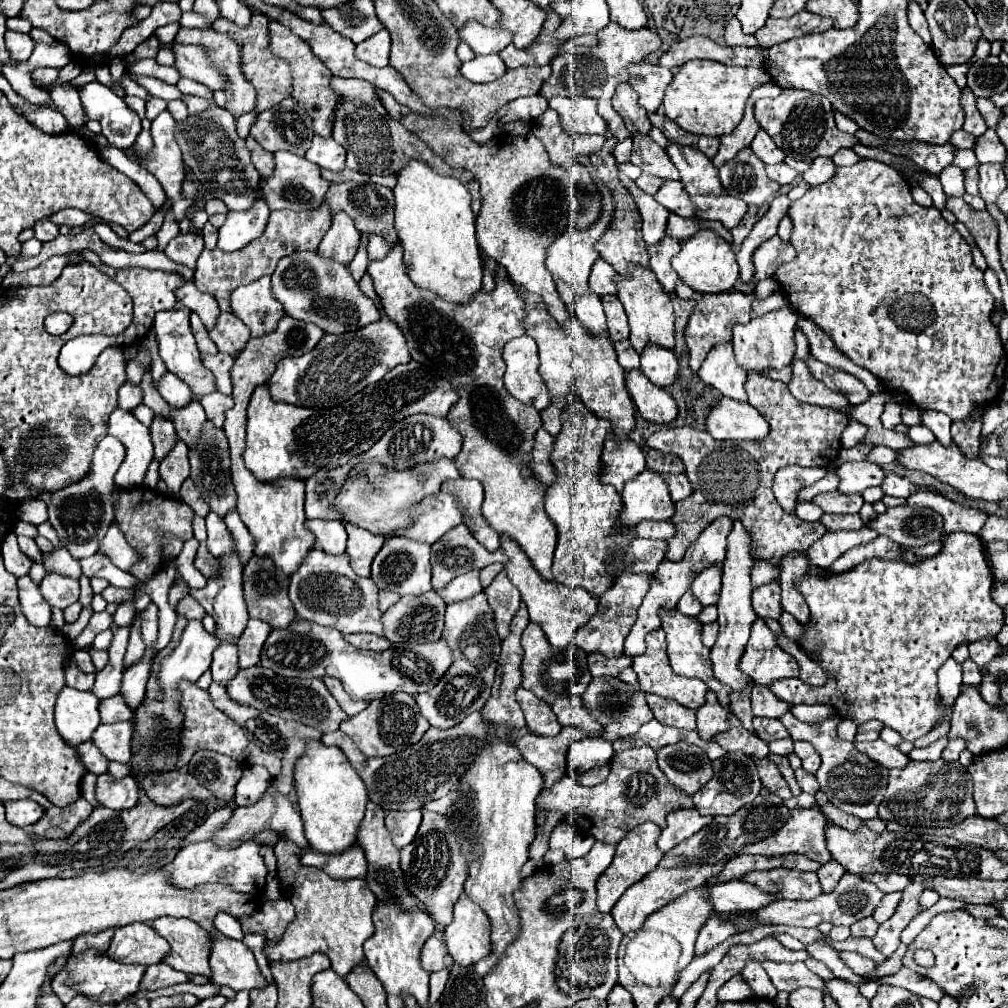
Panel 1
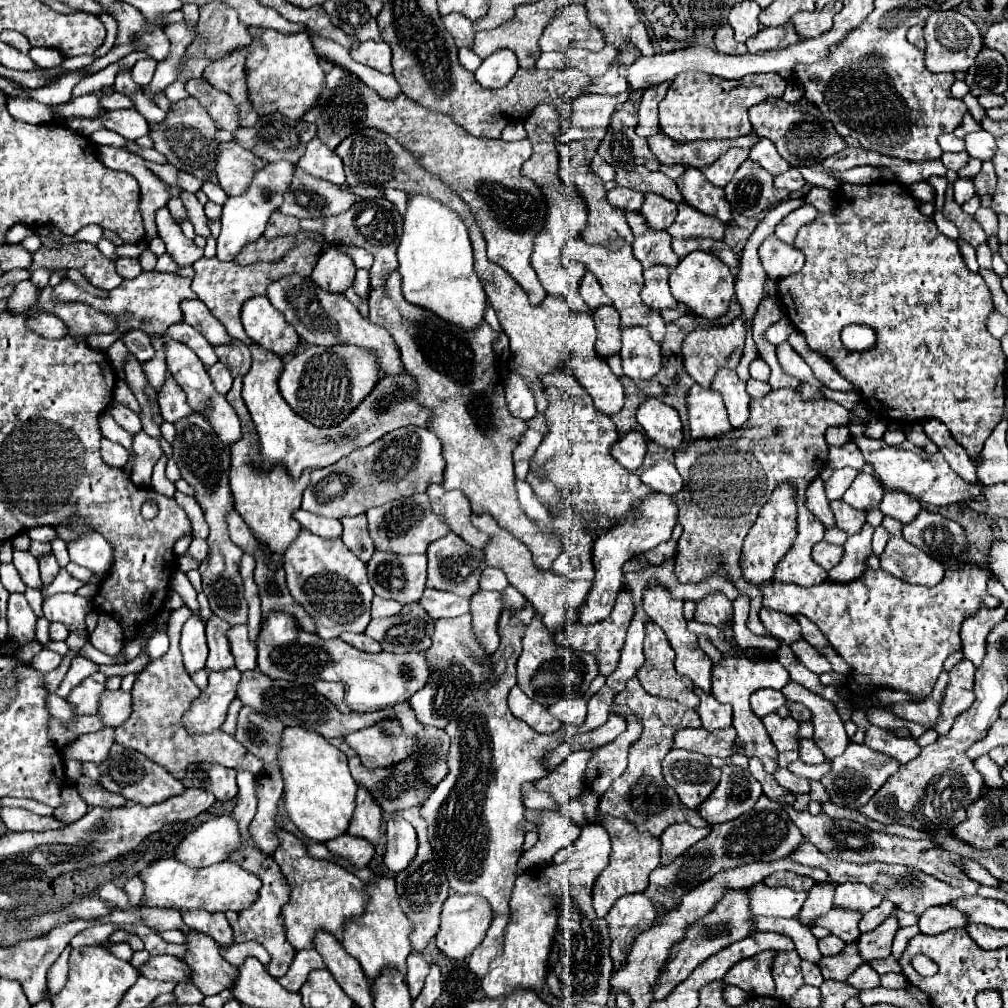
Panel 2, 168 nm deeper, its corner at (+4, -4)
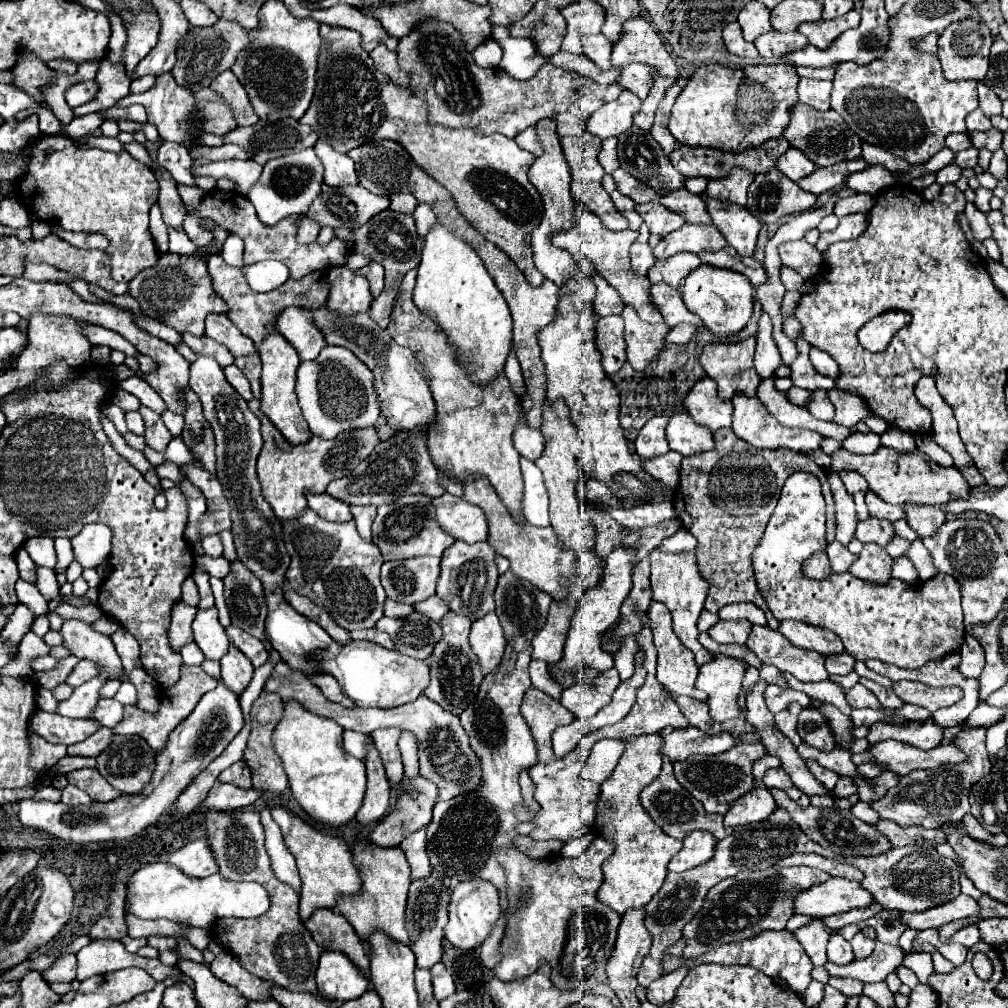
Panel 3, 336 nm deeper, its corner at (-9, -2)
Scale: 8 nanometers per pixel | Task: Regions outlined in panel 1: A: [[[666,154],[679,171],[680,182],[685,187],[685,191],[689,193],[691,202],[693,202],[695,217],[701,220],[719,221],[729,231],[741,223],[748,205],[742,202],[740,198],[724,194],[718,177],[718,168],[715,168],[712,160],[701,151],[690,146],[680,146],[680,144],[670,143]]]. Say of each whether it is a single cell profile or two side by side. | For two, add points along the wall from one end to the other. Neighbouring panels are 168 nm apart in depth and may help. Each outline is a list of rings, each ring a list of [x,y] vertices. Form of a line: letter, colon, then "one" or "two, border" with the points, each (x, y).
A: two, border (723, 193), (721, 192), (717, 195), (693, 194), (690, 196)

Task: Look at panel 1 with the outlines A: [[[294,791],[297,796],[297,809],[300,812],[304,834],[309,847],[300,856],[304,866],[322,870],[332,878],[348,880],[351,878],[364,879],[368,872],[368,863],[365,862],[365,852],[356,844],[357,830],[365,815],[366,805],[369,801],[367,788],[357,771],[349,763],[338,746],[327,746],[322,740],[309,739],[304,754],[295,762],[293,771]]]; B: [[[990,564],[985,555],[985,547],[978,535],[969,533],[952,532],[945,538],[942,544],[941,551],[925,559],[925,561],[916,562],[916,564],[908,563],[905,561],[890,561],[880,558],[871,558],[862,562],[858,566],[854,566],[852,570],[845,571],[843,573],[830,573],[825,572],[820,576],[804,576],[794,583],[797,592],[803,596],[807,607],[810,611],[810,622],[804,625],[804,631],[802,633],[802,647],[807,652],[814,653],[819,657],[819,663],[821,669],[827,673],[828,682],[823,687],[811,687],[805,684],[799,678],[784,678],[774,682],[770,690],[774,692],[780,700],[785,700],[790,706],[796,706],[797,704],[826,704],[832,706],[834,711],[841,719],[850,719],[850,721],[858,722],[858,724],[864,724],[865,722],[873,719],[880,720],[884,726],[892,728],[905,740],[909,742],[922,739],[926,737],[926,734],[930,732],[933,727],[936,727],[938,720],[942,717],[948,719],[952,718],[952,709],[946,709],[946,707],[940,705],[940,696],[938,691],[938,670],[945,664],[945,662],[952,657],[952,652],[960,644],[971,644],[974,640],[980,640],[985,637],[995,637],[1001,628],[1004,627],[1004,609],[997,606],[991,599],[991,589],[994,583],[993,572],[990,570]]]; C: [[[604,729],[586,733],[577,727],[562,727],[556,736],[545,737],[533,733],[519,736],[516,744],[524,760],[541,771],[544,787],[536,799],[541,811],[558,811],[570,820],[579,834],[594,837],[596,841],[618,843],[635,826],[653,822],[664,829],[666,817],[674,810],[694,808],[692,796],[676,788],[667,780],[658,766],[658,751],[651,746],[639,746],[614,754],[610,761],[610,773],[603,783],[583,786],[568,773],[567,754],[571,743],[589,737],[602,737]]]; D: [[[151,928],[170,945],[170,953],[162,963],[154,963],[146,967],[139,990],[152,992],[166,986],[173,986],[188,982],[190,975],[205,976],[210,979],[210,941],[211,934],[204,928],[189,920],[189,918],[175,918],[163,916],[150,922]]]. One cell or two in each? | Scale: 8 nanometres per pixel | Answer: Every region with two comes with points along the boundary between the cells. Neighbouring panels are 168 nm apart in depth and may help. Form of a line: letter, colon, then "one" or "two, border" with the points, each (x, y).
A: two, border (355, 844), (350, 845), (342, 852), (334, 853), (317, 852), (309, 847)
B: one
C: two, border (568, 774), (565, 774), (549, 787), (543, 788)
D: two, border (163, 963), (180, 971), (185, 971), (189, 975)

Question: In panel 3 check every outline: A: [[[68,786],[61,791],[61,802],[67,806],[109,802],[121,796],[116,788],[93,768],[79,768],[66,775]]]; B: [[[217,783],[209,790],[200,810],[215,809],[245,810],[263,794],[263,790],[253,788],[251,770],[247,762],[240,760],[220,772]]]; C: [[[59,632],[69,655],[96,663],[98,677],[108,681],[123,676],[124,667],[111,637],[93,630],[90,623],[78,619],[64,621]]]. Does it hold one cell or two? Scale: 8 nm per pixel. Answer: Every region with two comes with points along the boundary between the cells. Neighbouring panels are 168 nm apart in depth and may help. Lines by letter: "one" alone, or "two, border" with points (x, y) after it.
A: two, border (68, 783), (73, 783), (79, 787), (93, 801)
B: two, border (218, 782), (229, 782), (244, 788), (252, 787)
C: one

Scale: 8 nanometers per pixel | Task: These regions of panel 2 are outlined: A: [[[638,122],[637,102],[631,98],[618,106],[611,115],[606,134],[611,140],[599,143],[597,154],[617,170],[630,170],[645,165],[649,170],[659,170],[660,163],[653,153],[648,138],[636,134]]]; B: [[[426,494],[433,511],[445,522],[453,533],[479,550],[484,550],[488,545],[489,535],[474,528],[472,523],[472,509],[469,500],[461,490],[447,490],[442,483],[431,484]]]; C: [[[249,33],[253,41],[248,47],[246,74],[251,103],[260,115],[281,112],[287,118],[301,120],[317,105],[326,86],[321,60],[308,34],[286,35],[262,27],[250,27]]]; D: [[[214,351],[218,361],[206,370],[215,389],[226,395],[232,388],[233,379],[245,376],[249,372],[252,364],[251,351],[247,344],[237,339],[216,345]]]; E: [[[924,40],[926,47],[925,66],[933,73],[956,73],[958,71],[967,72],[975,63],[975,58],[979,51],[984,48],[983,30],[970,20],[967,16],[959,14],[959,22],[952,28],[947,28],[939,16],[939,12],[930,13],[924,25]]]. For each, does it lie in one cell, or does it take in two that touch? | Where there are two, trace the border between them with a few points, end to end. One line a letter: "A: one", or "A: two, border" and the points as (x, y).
A: one
B: one
C: one
D: two, border (217, 361), (221, 361), (234, 378)
E: one

